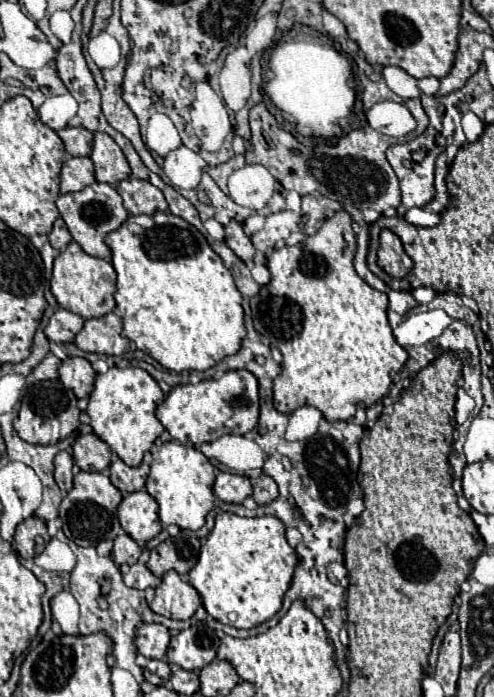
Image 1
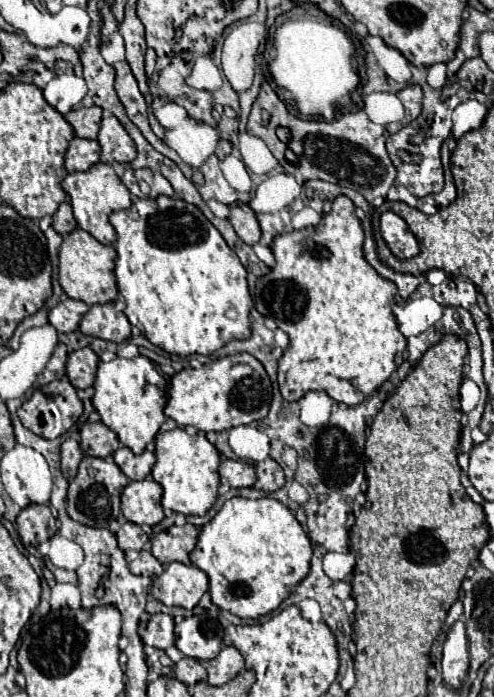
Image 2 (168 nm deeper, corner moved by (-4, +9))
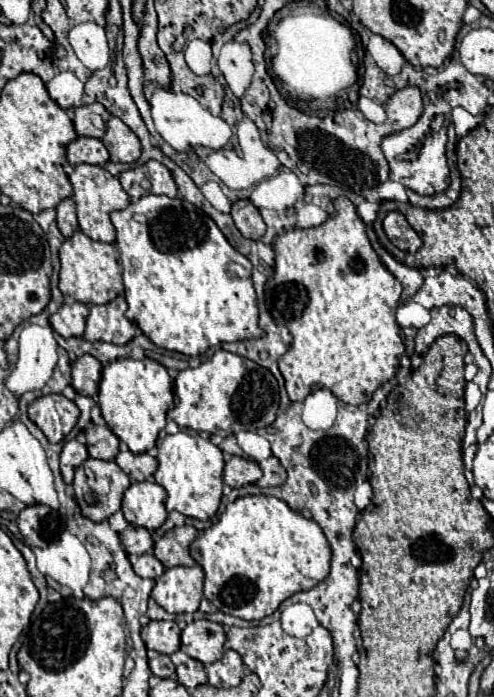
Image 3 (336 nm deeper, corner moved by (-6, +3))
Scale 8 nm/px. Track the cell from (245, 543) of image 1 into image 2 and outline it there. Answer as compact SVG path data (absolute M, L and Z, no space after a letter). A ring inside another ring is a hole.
M233 497L225 501L221 511L201 529L201 535L197 539L197 547L191 553L191 563L205 571L209 577L209 593L213 603L229 611L237 617L251 617L257 619L261 615L267 615L275 611L295 589L295 585L307 577L309 573L309 561L313 555L311 541L295 515L277 499L243 499Z

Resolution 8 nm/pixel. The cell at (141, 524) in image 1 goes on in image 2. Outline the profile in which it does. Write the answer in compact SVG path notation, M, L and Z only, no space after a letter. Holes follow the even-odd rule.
M153 479L131 481L121 495L121 511L127 521L137 525L157 525L163 521L163 489Z

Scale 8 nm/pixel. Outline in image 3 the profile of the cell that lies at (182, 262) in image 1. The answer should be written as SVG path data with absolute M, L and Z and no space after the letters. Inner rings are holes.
M145 195L139 201L133 201L127 209L113 211L111 213L111 223L117 231L117 241L115 247L121 253L122 281L124 285L124 295L127 299L127 319L133 321L157 347L169 349L169 351L179 351L183 355L205 355L209 347L215 347L219 343L229 343L229 341L245 341L245 339L259 339L265 335L265 331L259 327L259 309L257 309L257 295L253 289L253 279L251 277L253 265L251 261L241 255L221 233L221 229L215 225L215 221L205 215L199 207L183 201L183 199L171 199L165 195Z

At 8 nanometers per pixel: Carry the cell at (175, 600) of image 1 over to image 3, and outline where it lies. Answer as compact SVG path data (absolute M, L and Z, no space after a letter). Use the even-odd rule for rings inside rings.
M171 567L155 579L151 597L167 613L195 613L203 597L205 573L195 567Z

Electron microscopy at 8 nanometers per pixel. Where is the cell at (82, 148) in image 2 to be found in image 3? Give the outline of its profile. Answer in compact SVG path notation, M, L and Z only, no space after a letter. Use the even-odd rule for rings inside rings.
M77 137L67 145L67 161L75 167L81 163L89 165L105 165L109 161L109 153L101 139L93 137Z

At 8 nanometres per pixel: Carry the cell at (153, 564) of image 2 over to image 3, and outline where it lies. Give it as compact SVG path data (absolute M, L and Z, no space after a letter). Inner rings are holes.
M151 551L139 555L139 559L137 559L137 563L133 565L133 569L135 569L135 573L137 573L139 577L149 577L149 579L157 579L157 577L165 571L163 563L161 563Z

